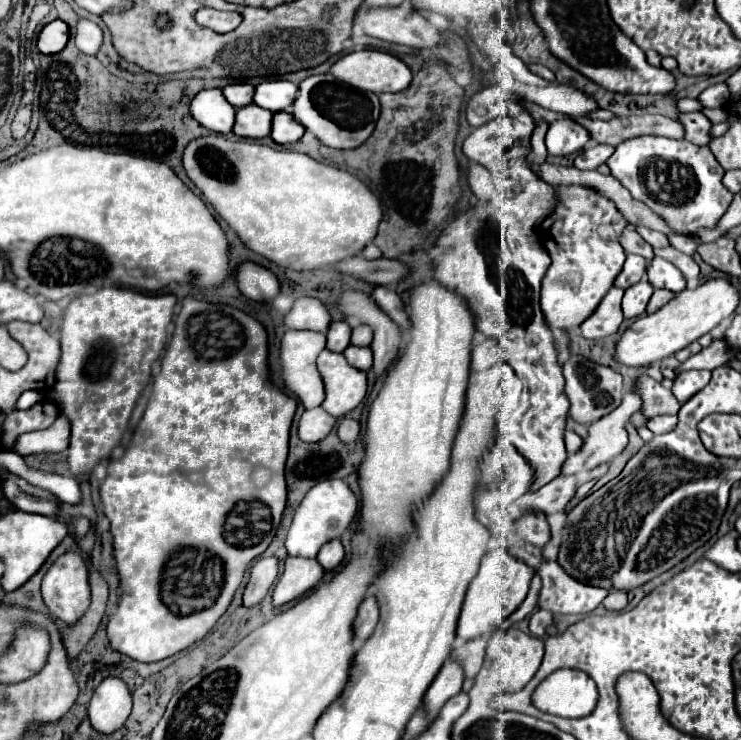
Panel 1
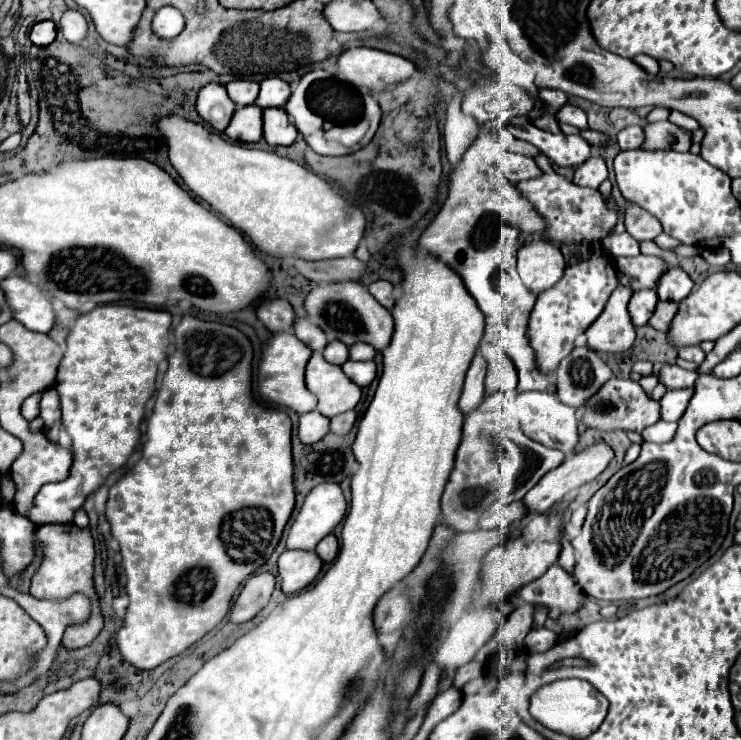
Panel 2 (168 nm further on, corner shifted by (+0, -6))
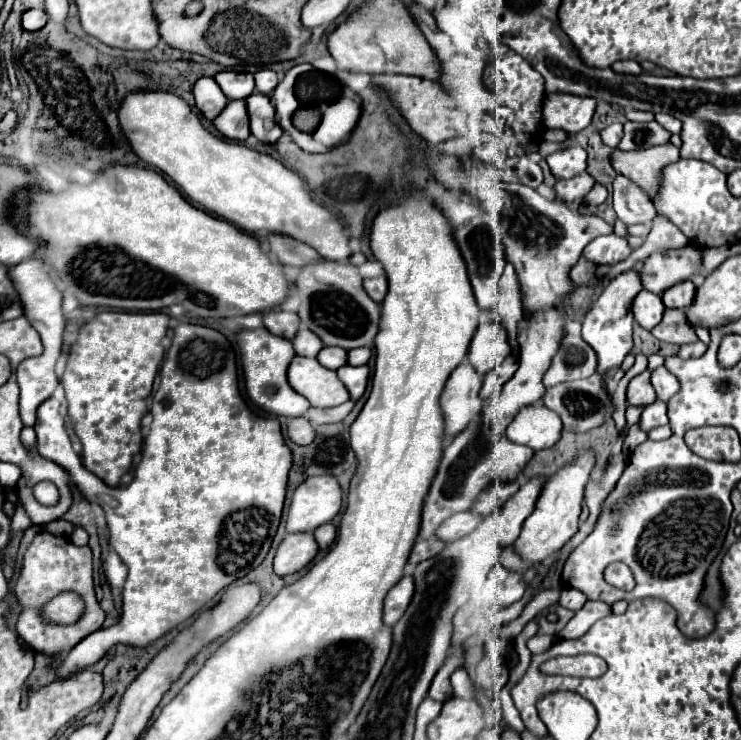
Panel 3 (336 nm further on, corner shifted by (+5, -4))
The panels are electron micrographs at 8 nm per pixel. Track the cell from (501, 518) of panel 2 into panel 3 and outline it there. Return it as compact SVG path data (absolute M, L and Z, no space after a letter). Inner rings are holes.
M462 512L462 514L454 514L454 518L446 520L440 528L438 528L438 538L446 540L446 542L454 542L466 534L470 534L478 524L482 522L482 518L474 512Z

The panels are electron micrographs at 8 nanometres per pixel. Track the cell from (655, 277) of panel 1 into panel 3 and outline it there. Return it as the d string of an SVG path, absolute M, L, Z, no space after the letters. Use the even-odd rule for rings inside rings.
M686 280L664 290L662 302L666 308L686 308L694 300L694 294L696 294L696 286L690 280Z

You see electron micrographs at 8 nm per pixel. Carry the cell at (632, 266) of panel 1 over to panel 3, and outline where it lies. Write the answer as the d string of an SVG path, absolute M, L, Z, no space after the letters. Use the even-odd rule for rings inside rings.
M688 244L686 248L680 248L680 250L670 250L664 254L660 254L660 252L652 254L650 258L646 258L646 262L638 270L638 274L640 274L640 282L642 282L644 290L650 290L654 294L662 294L662 290L674 286L674 282L688 280L698 266L700 266L700 248L696 244Z

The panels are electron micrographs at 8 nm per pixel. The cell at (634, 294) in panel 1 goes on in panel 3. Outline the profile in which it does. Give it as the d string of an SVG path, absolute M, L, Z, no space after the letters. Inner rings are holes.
M642 290L642 294L636 294L634 302L632 302L632 314L634 320L646 328L652 330L660 320L662 320L662 300L658 294L650 294L648 290Z

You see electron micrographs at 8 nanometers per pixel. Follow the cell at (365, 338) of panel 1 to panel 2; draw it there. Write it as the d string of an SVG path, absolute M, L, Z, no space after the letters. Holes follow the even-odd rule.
M357 342L349 348L349 354L351 354L351 360L361 360L361 362L367 362L367 360L373 360L375 358L375 348L371 348L369 344L363 344L363 342Z

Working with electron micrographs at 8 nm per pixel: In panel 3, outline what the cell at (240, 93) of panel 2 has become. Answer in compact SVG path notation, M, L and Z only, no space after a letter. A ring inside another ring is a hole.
M218 72L214 76L222 92L228 96L228 100L238 100L238 98L248 98L254 94L254 76L248 72Z

